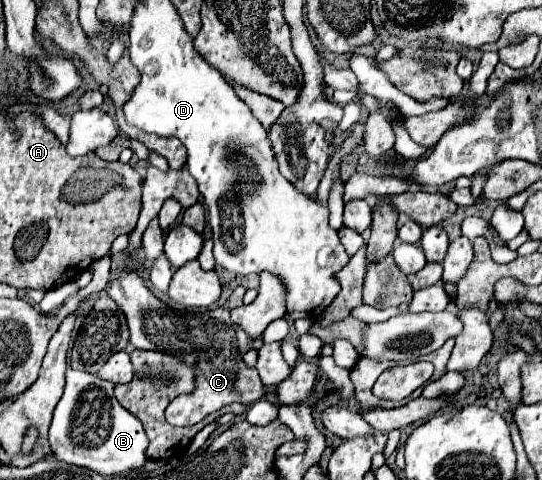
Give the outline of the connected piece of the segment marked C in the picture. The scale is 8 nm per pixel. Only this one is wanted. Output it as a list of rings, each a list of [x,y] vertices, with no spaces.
[[[121,272],[109,286],[109,296],[119,304],[123,310],[129,332],[131,344],[137,350],[157,350],[167,352],[181,360],[183,364],[195,366],[195,390],[183,396],[177,396],[167,408],[167,422],[173,426],[193,426],[201,422],[207,414],[217,412],[219,408],[241,402],[253,404],[257,402],[267,390],[261,386],[259,374],[255,368],[249,368],[243,362],[243,354],[249,350],[259,350],[263,340],[247,340],[247,334],[235,326],[229,318],[229,312],[243,304],[245,288],[237,286],[235,292],[223,306],[213,310],[175,310],[161,302],[153,292],[143,284],[143,280],[135,272]]]

